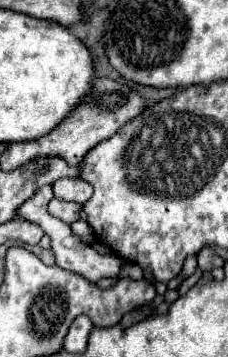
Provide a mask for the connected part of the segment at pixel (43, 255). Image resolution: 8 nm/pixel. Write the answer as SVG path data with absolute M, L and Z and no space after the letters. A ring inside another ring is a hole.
M22 245L22 247L26 247L28 251L32 251L42 263L46 263L46 265L54 265L56 261L54 261L54 253L50 251L50 249L40 249L38 245L36 247L30 247L30 245Z

